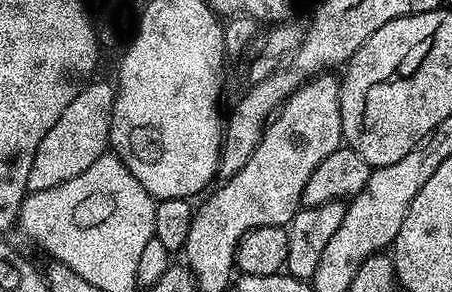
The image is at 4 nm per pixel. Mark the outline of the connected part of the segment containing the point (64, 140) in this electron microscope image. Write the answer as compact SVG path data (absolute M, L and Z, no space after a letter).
M93 80L82 88L80 94L72 100L72 105L64 110L37 147L26 183L29 193L52 189L53 186L68 182L69 178L76 178L88 170L96 158L107 153L115 91L111 83L109 85L100 80Z

